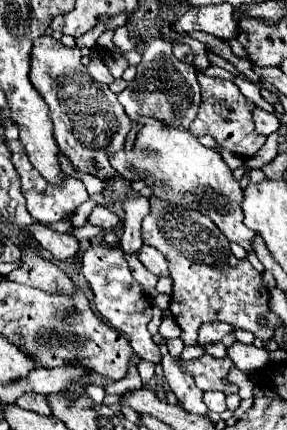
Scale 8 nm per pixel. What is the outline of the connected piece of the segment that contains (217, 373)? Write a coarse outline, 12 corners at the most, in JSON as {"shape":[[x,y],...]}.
{"shape":[[212,355],[182,363],[202,391],[238,392],[232,361]]}

